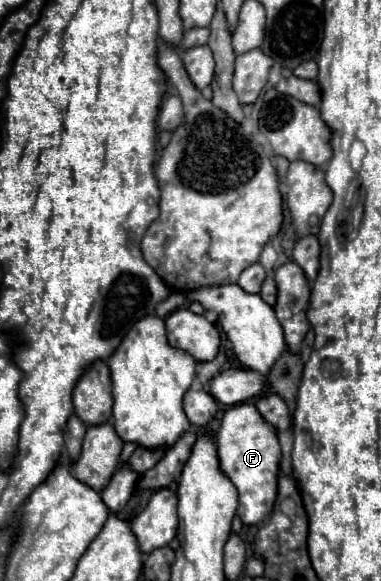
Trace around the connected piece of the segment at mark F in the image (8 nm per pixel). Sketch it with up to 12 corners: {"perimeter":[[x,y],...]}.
{"perimeter":[[255,404],[217,430],[243,524],[273,510],[281,448]]}

